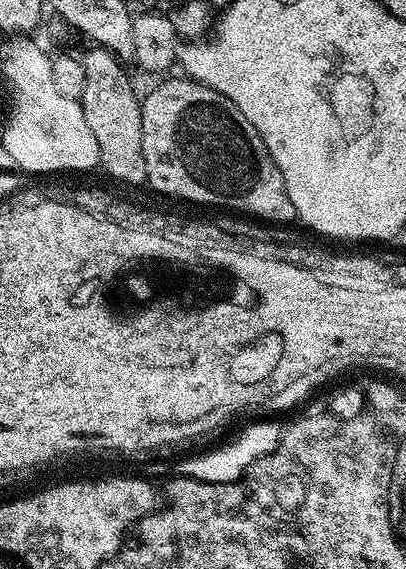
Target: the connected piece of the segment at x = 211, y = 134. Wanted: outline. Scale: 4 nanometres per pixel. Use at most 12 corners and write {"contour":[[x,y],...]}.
{"contour":[[196,79],[141,99],[147,183],[296,218],[249,117]]}

